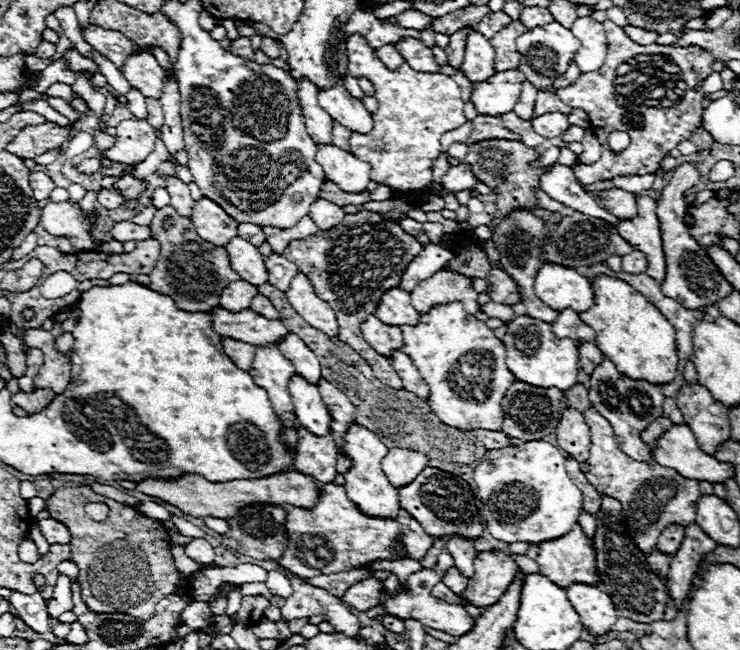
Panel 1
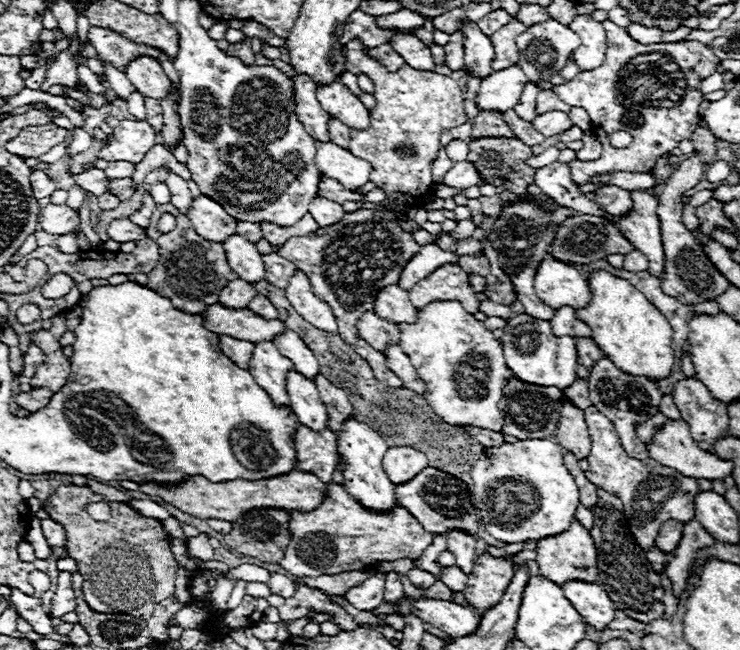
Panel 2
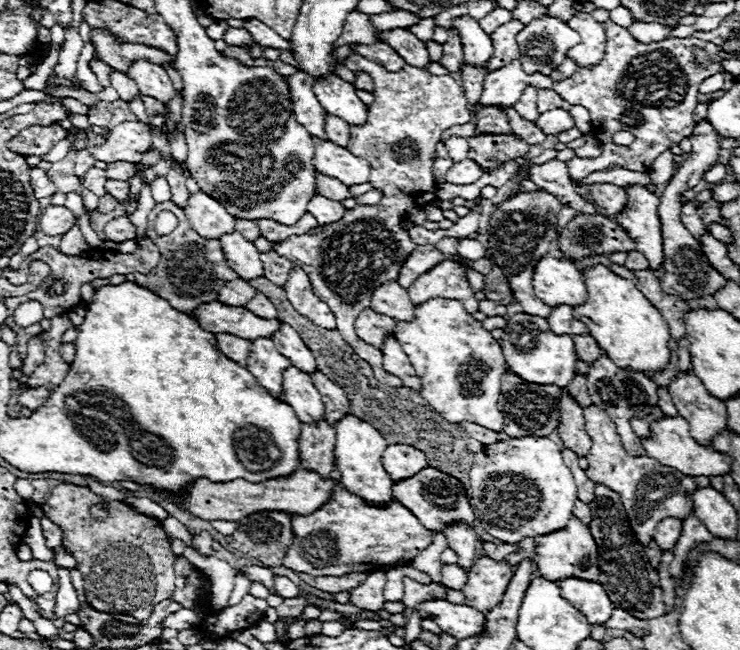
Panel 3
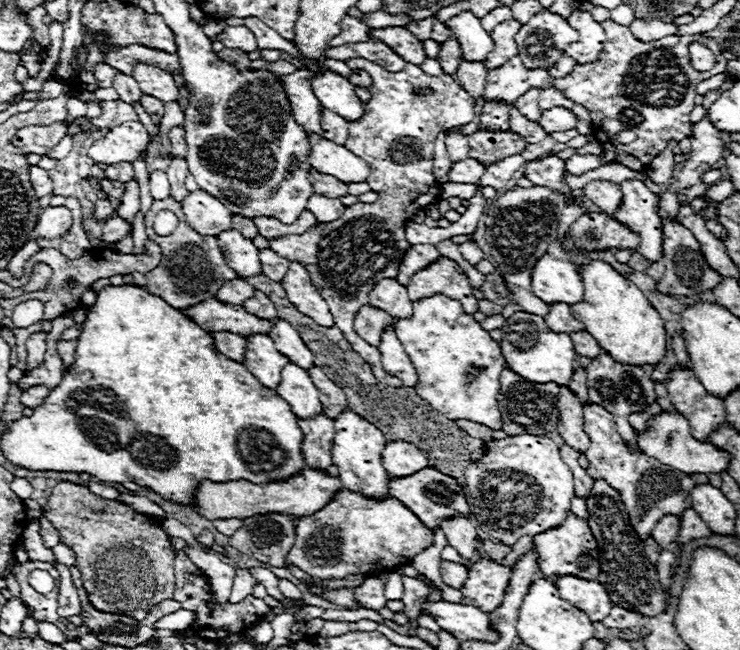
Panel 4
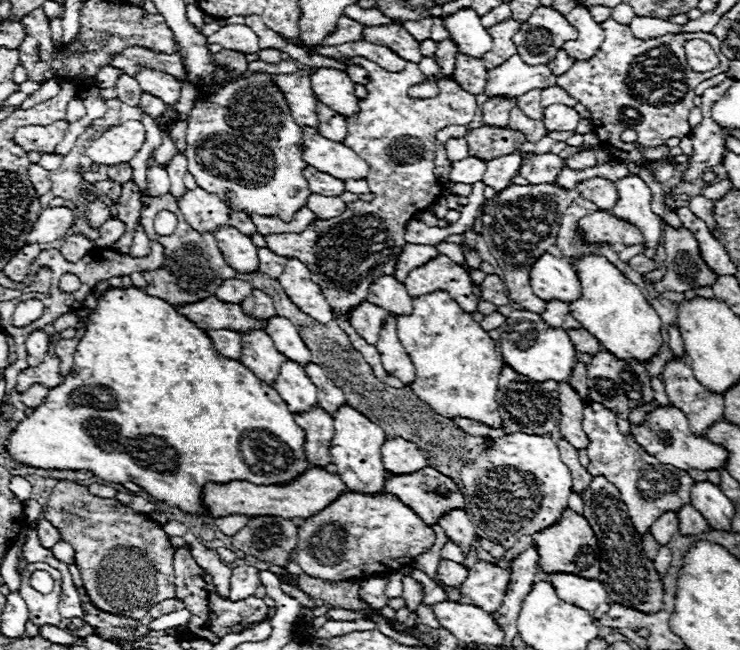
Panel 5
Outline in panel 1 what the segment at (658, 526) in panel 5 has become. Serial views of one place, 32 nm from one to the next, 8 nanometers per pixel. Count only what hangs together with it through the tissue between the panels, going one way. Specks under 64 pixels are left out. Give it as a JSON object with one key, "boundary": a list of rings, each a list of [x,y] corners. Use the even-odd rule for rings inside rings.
{"boundary":[[[668,524],[662,530],[656,548],[660,552],[664,552],[664,554],[676,554],[676,550],[682,544],[682,538],[684,538],[684,526],[680,526],[680,524]]]}

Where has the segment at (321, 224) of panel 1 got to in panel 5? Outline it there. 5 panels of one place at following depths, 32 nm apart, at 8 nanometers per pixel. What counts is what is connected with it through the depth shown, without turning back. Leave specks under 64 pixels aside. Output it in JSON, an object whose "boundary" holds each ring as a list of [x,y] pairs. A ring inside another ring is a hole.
{"boundary":[[[310,194],[308,206],[314,212],[316,218],[336,218],[346,208],[346,202],[342,202],[340,196],[322,196],[322,194]]]}

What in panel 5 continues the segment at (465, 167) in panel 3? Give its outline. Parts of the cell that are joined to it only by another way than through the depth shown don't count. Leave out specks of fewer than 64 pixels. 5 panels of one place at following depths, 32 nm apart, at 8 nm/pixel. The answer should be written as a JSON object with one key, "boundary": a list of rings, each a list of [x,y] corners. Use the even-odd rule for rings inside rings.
{"boundary":[[[468,156],[464,160],[452,162],[450,180],[456,184],[474,184],[474,182],[482,180],[484,172],[486,172],[486,162],[476,156]]]}

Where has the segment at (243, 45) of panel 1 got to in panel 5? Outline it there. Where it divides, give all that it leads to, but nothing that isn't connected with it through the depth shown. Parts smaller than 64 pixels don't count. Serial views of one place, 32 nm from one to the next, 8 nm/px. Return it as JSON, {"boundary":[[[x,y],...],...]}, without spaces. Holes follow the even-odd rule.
{"boundary":[[[220,50],[220,52],[216,52],[214,54],[214,62],[220,64],[220,66],[224,66],[224,68],[228,68],[232,78],[238,76],[238,74],[242,74],[246,70],[246,66],[248,66],[244,54],[236,52],[236,50]]]}

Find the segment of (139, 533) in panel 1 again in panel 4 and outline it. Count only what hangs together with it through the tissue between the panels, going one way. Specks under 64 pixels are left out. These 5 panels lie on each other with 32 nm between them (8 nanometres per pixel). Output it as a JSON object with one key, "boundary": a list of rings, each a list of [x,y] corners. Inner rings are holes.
{"boundary":[[[58,482],[54,486],[44,506],[44,516],[58,526],[62,542],[74,550],[78,570],[88,574],[82,576],[82,582],[96,610],[142,620],[152,606],[174,596],[174,550],[156,518],[138,514],[118,500],[104,500],[74,482]]]}

